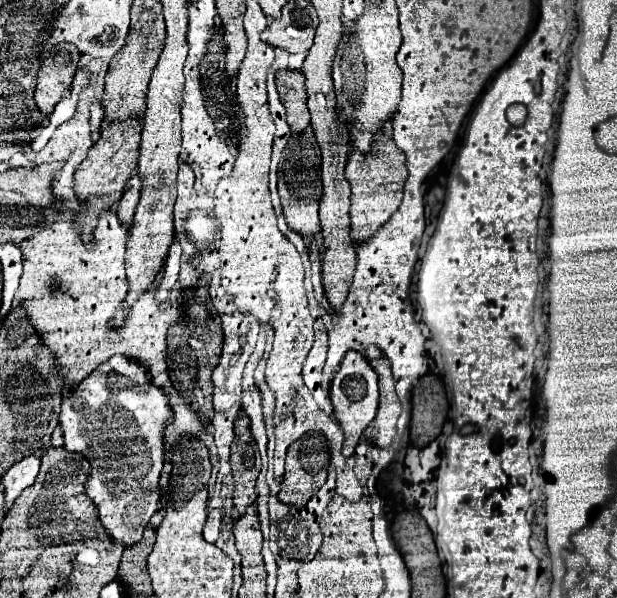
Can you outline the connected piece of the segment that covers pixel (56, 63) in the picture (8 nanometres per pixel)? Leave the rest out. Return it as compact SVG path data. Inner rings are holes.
M58 51L42 61L36 77L36 105L44 115L50 115L54 105L68 95L80 59L80 51L64 51L64 55L56 53Z

